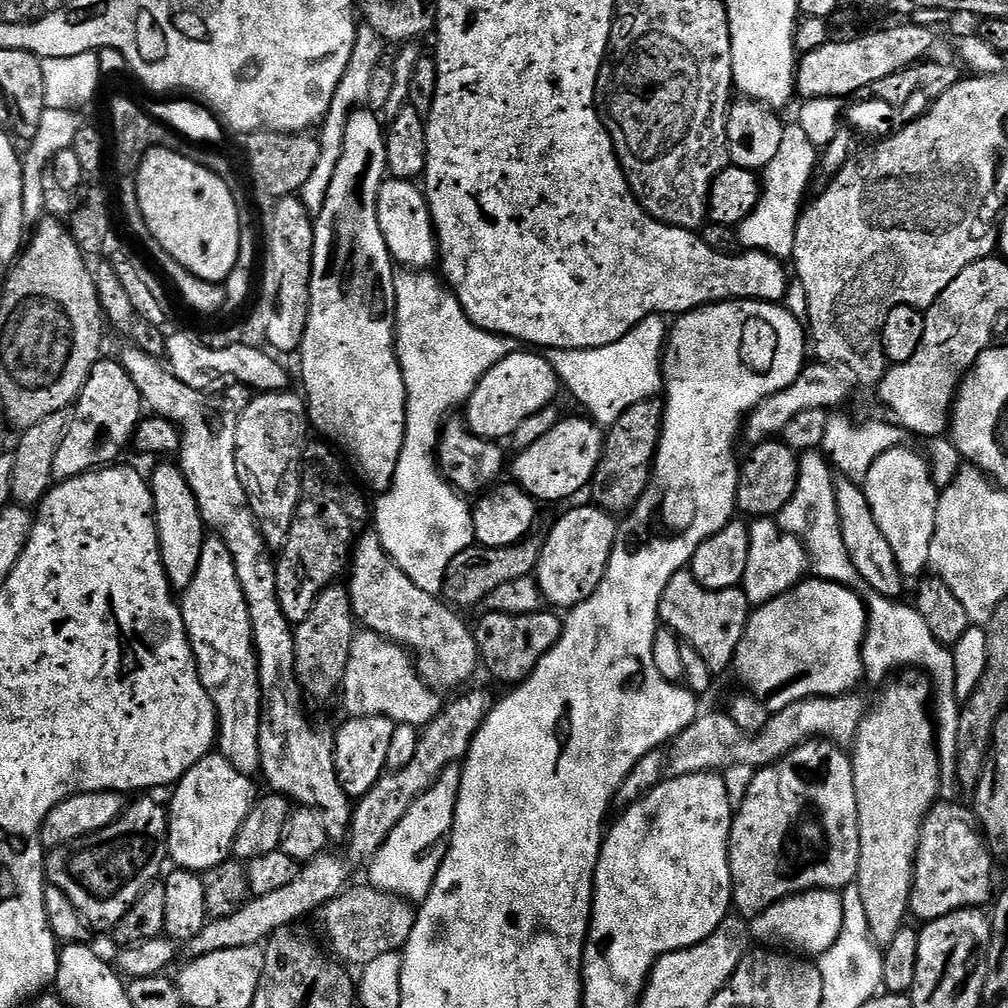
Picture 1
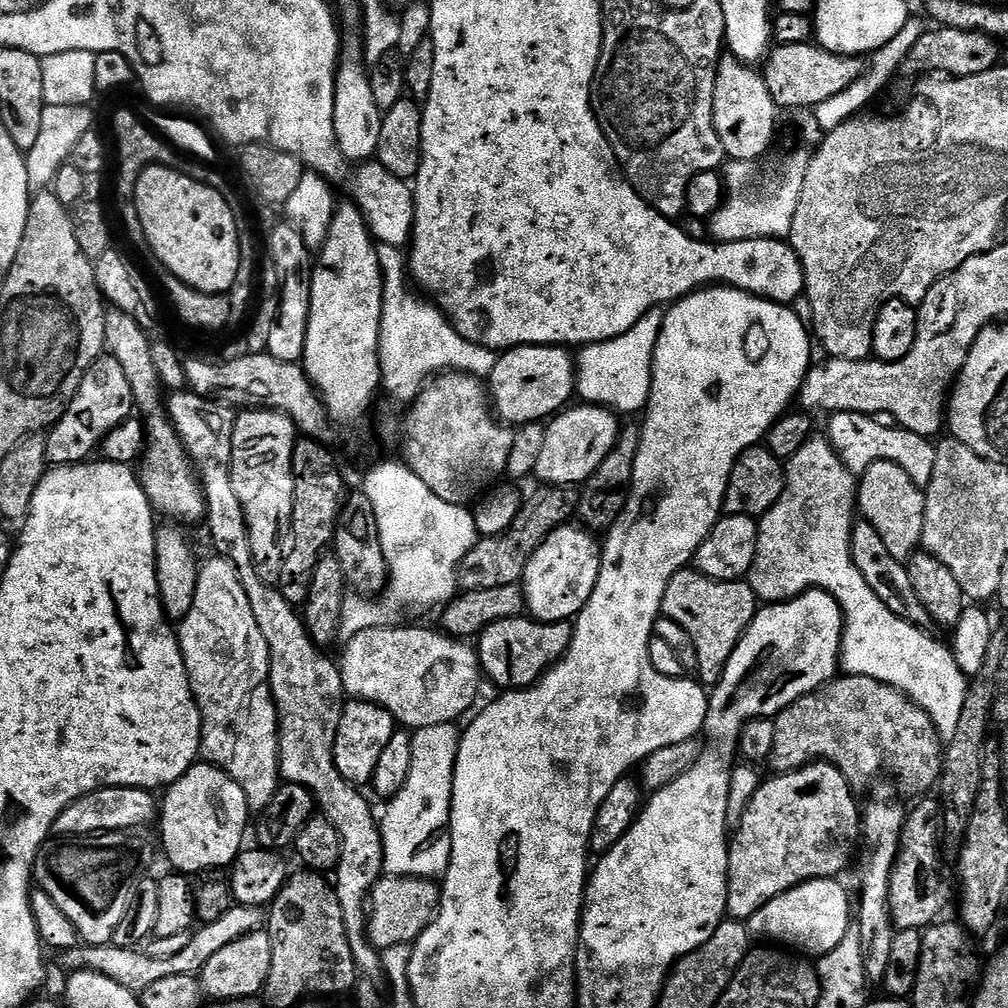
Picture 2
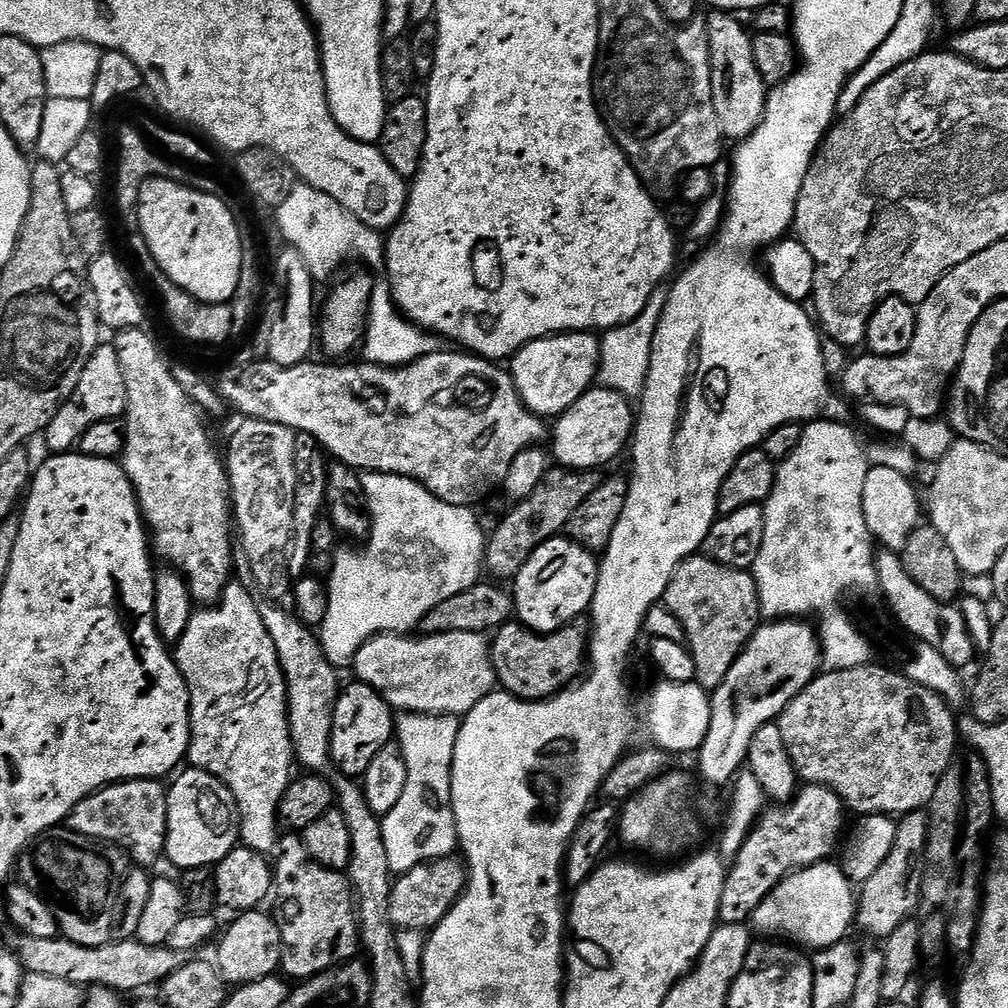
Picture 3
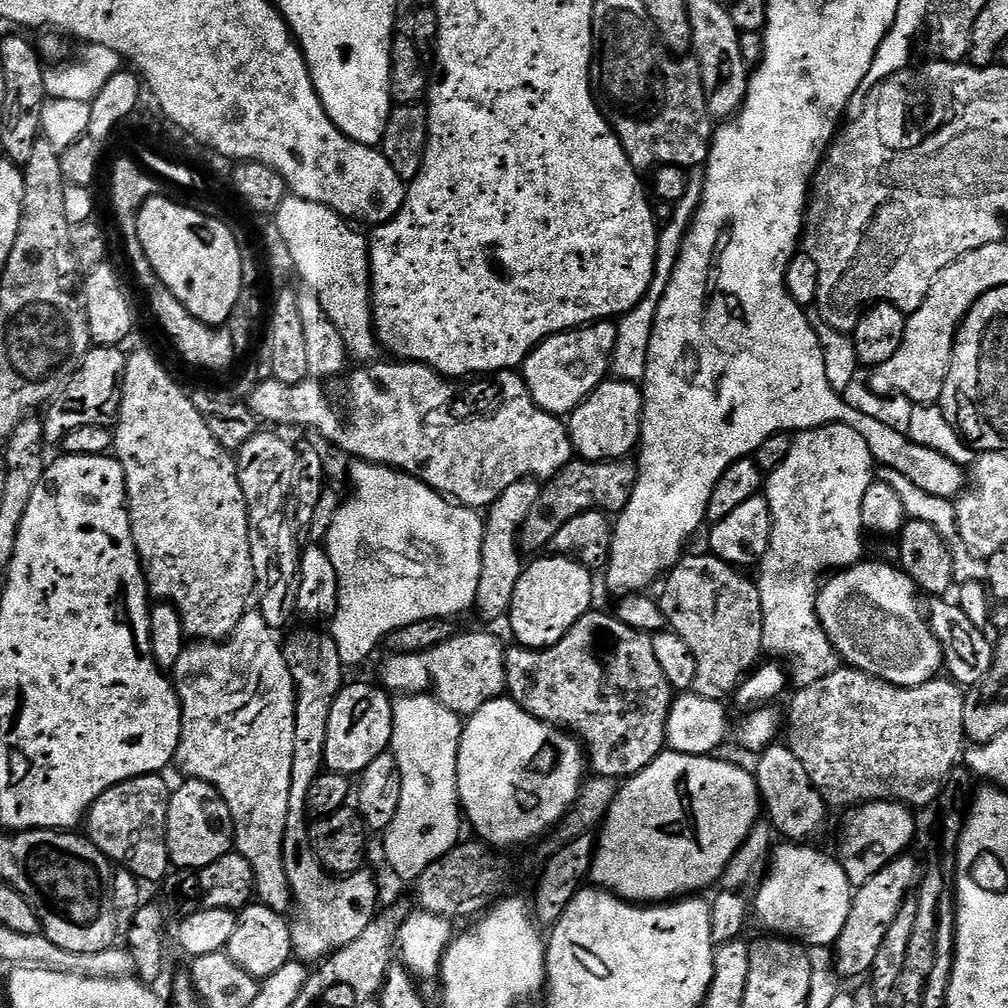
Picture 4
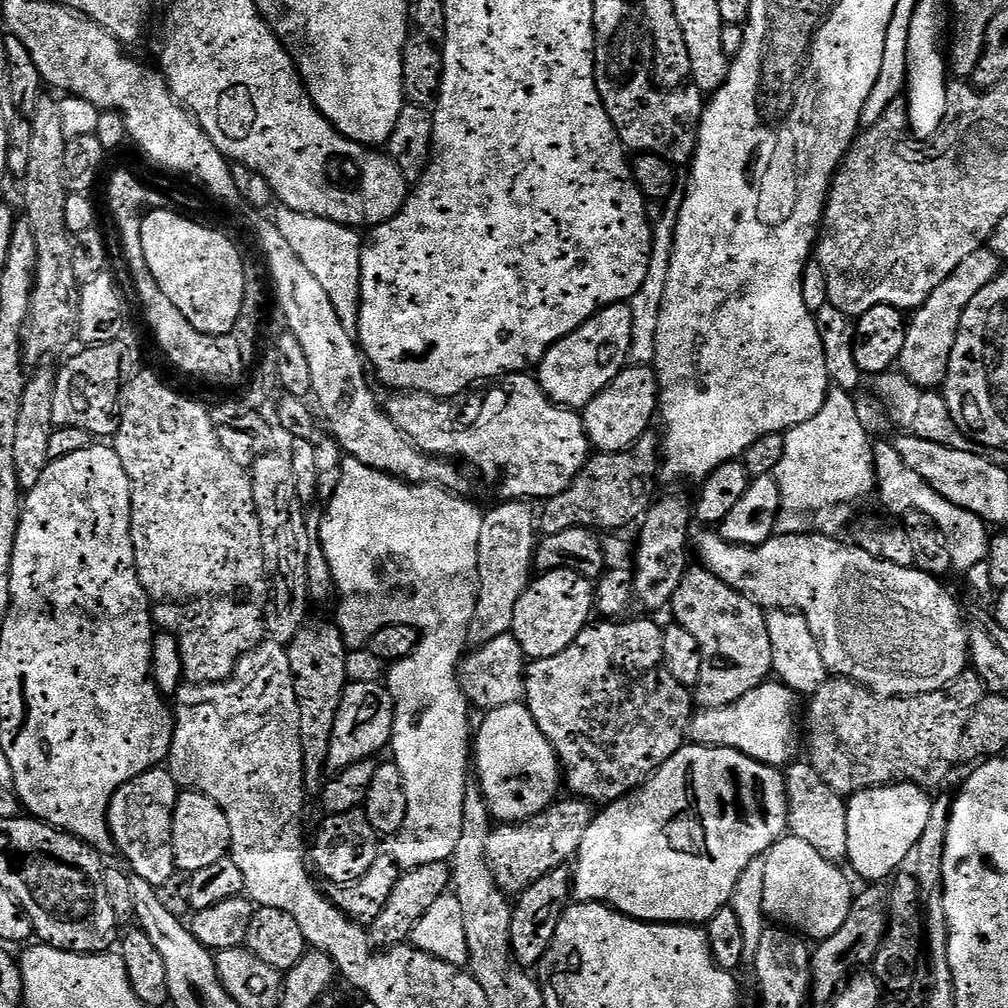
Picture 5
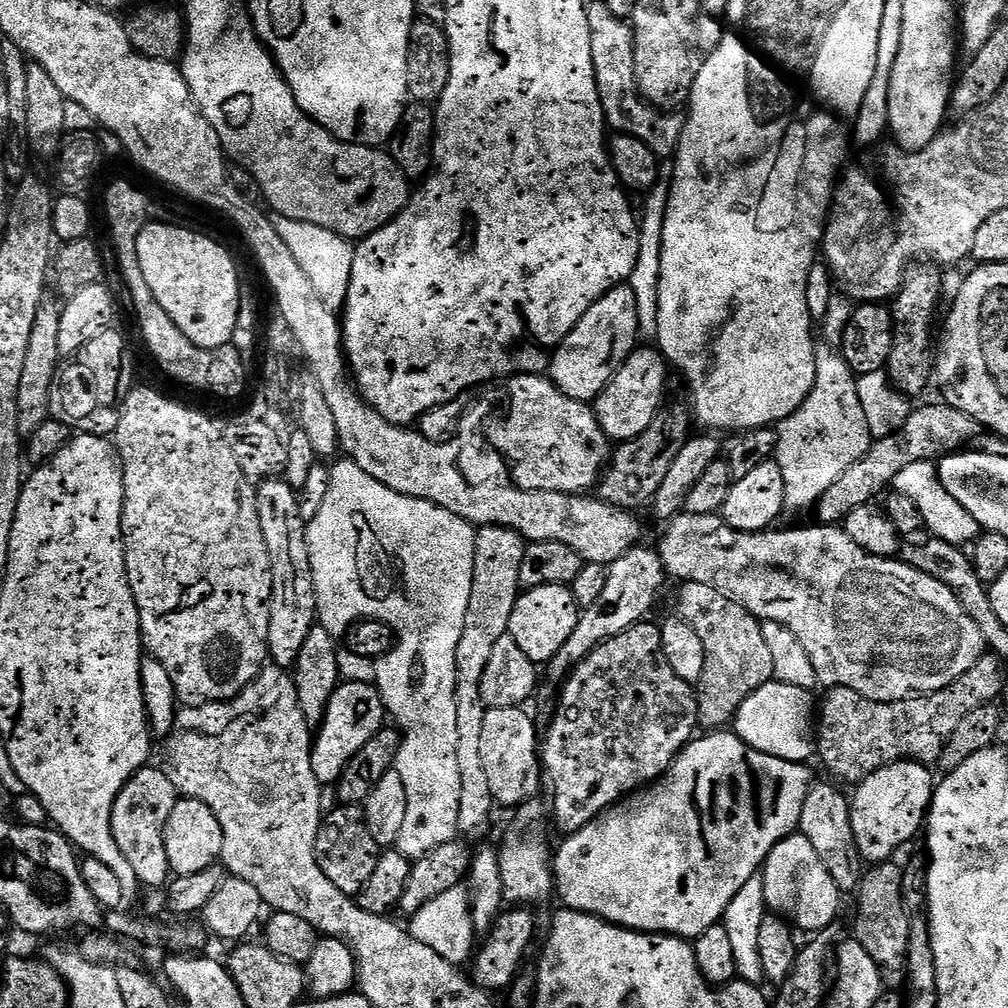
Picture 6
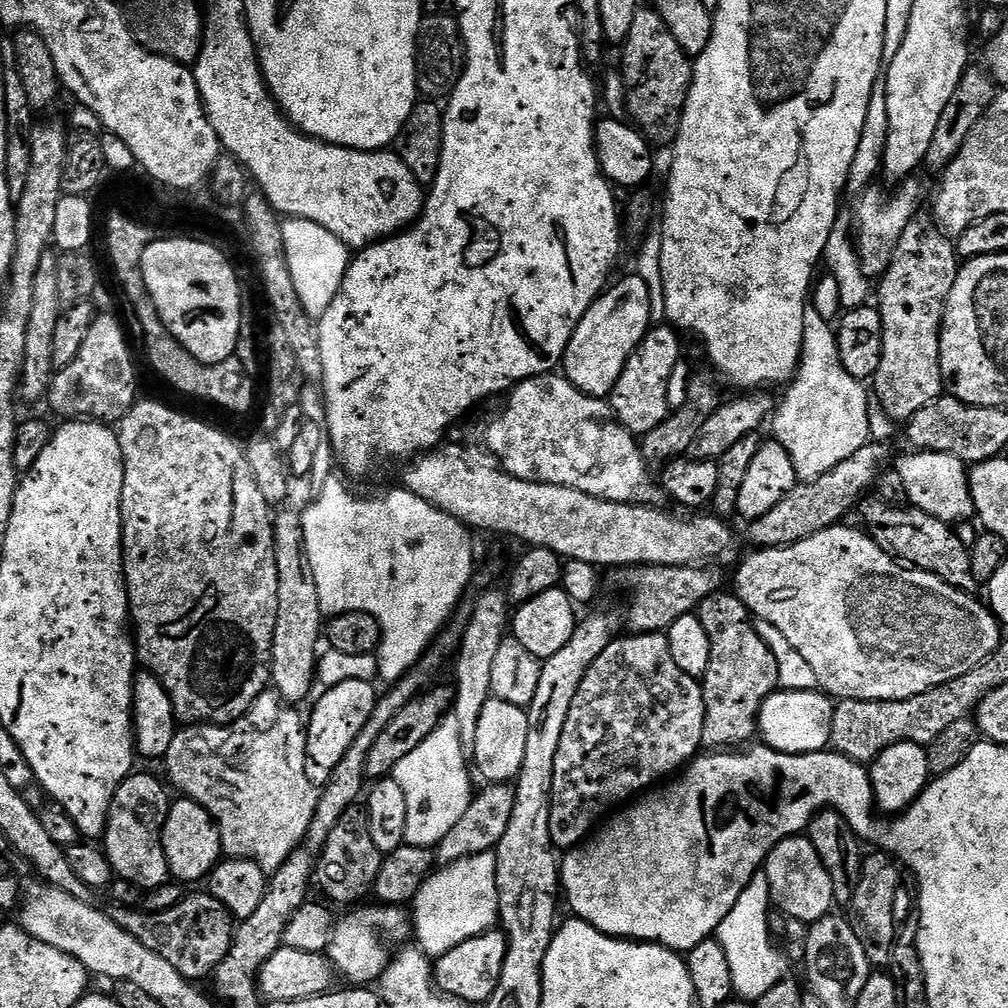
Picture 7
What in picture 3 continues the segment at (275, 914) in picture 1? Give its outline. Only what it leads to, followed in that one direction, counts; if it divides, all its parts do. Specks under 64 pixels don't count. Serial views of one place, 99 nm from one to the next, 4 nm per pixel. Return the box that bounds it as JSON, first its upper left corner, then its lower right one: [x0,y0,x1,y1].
[10,934,186,994]

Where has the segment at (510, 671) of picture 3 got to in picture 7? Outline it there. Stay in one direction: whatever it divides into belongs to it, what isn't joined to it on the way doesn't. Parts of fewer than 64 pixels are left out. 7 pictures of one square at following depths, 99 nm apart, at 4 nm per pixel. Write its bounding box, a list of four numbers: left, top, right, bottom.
[550,633,704,850]

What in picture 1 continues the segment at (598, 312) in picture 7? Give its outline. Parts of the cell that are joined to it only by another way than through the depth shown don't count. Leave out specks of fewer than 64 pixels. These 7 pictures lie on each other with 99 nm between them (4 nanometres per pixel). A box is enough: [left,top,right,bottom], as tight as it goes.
[468,350,561,441]

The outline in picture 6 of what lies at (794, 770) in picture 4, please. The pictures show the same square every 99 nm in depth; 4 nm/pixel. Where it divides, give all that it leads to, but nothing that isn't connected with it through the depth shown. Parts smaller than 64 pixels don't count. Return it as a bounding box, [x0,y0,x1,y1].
[798,783,862,894]

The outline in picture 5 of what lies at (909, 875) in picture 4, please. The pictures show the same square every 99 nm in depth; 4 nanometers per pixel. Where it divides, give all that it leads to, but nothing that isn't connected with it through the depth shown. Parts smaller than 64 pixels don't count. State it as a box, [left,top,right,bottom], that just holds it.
[810,886,888,1004]

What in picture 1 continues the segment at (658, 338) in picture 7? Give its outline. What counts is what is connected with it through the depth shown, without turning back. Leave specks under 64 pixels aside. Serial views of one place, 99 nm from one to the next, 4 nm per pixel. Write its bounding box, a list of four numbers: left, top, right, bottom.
[510,419,605,501]

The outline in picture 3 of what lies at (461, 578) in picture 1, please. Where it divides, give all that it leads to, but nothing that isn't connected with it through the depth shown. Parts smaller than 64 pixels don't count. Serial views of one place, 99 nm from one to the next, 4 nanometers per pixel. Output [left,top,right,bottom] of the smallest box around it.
[484,470,601,582]

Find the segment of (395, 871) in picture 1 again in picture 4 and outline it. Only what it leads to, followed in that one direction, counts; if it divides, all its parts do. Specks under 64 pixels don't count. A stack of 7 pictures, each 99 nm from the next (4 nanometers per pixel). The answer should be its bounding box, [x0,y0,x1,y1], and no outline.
[382,694,464,882]

